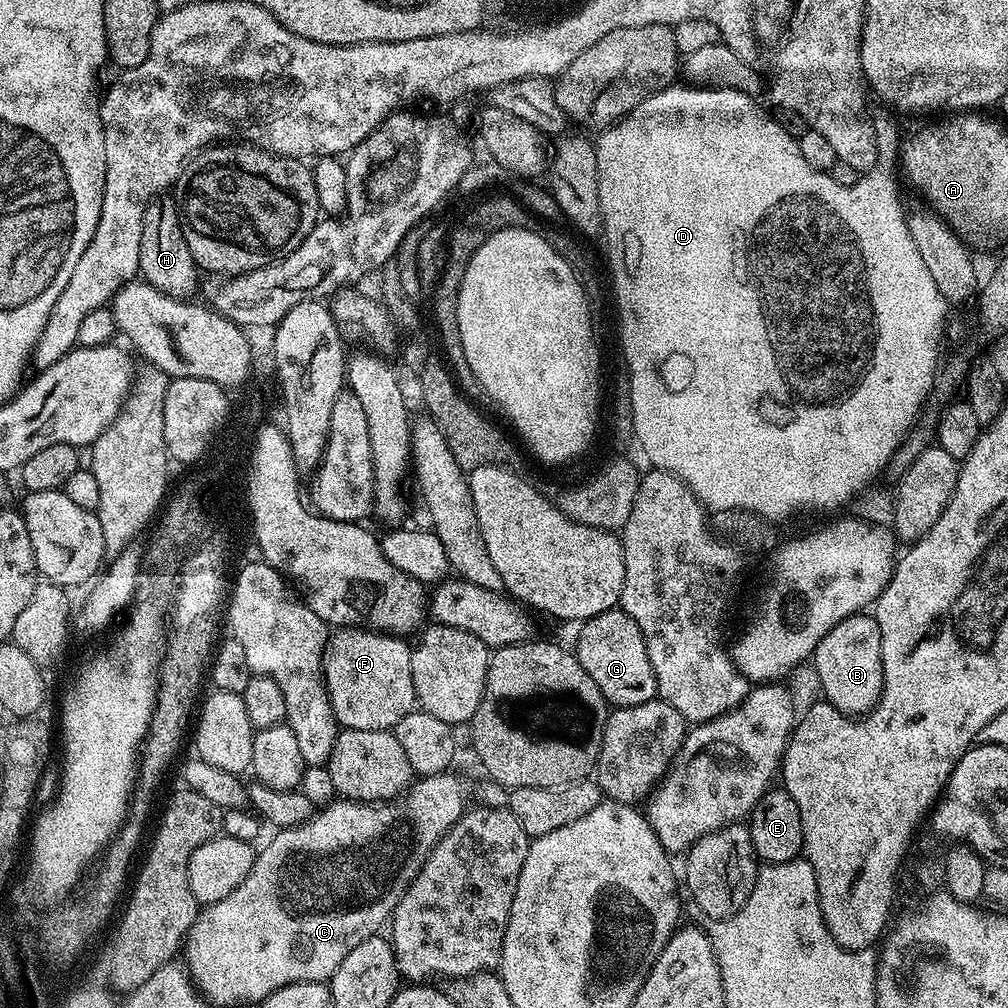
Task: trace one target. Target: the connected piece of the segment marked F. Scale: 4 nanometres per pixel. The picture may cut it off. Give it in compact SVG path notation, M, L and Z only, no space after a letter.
M344 626L329 635L324 651L324 681L341 729L387 732L417 707L408 642L363 626Z

